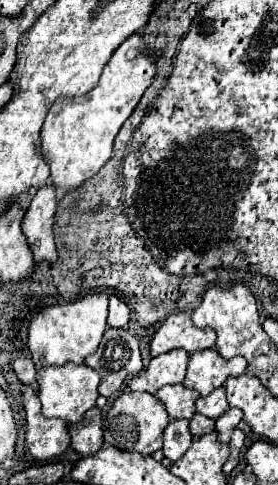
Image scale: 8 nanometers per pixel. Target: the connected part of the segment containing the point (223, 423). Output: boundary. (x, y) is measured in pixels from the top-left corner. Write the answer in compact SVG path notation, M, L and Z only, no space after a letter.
M229 409L229 411L225 411L219 419L217 419L217 439L219 439L219 443L229 443L229 439L231 439L231 433L233 433L233 429L237 427L237 423L243 419L243 413L239 411L239 409Z

